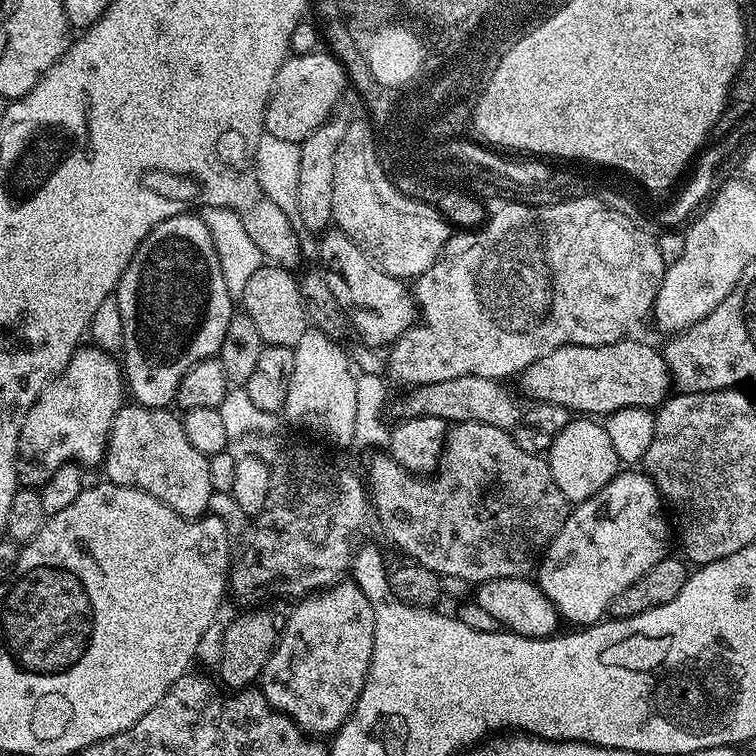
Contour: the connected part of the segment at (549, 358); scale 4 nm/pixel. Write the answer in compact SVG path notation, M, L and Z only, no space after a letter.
M625 338L606 346L567 344L558 350L550 350L550 354L538 358L529 368L519 373L518 381L520 380L521 388L519 391L533 396L531 398L533 401L562 406L567 408L569 413L587 414L592 418L604 418L608 413L617 412L623 408L655 409L670 395L670 377L664 361L664 353L659 347L651 348L640 340L632 339Z

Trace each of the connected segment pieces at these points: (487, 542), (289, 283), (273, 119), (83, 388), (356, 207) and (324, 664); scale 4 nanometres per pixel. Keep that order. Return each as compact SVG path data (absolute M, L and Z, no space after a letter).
M466 422L465 424L453 424L448 429L448 437L444 440L444 450L440 453L440 462L431 479L423 475L408 472L394 458L387 454L376 456L368 464L368 476L366 475L366 488L370 493L370 504L374 509L374 516L380 519L380 528L388 535L388 540L400 552L408 555L407 559L413 564L426 566L426 570L434 570L437 576L452 580L469 580L472 586L479 586L494 578L518 578L527 577L528 571L537 567L538 561L543 557L548 543L556 537L558 530L566 522L570 505L568 499L558 490L558 482L554 482L554 474L550 474L550 466L543 455L535 456L526 454L522 446L518 446L515 435L509 429L498 426L486 426L482 422Z
M265 263L246 282L246 290L238 297L244 303L243 315L254 322L258 334L265 345L286 346L293 349L301 341L302 334L310 327L308 315L304 309L304 299L300 293L299 279L286 268L277 268L275 264Z
M317 50L301 56L289 55L274 78L272 93L264 115L264 131L274 138L300 145L318 126L331 120L336 103L344 96L346 77L343 65L328 50Z
M77 348L64 371L56 375L56 379L46 390L42 390L38 402L34 402L34 406L22 422L20 444L15 448L18 457L16 475L19 483L24 486L43 486L54 474L54 470L67 464L78 464L88 470L95 464L96 467L103 465L104 456L108 452L108 435L112 423L125 404L126 381L121 361L117 357L115 360L110 353L103 352L100 348Z
M348 120L338 154L334 154L332 218L335 227L345 232L381 272L397 278L415 278L430 270L440 257L450 225L431 205L392 188L389 173L384 172L376 153L373 125L364 120Z
M355 582L333 584L323 592L303 597L293 608L296 609L292 613L287 613L280 640L266 662L258 688L272 708L277 708L284 716L288 716L309 737L331 737L347 722L348 715L360 697L372 657L376 615L366 594L362 594Z

